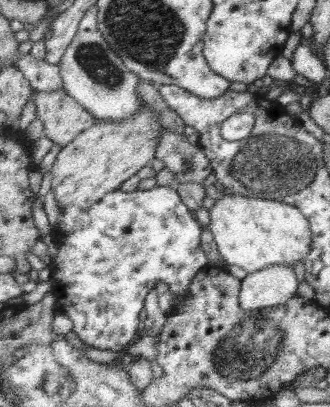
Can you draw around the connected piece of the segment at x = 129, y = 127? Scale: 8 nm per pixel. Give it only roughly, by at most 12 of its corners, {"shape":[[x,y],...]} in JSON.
{"shape":[[156,113],[98,119],[49,172],[89,209],[155,160]]}

